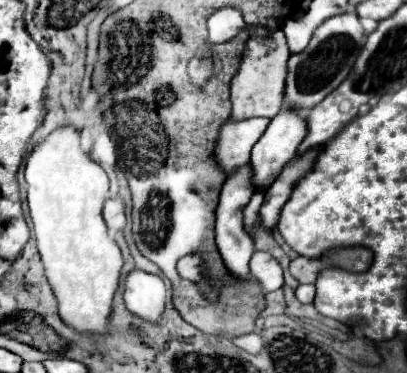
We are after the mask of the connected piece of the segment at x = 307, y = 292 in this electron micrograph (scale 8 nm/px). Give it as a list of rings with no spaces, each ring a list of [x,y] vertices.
[[[301,284],[296,289],[295,295],[296,297],[298,297],[298,301],[302,301],[302,303],[312,303],[316,295],[315,285],[314,284]]]

